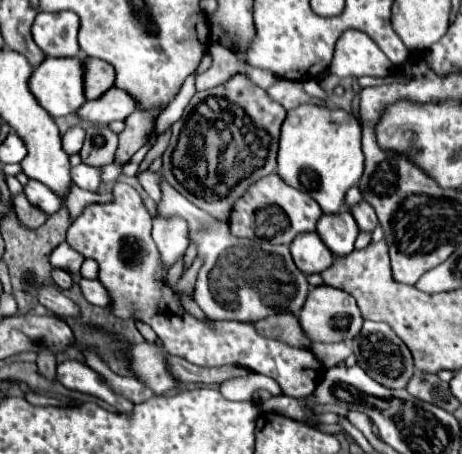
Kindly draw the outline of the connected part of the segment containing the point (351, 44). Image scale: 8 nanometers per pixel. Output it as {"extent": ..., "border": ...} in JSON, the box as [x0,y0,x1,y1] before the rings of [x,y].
{"extent":[330,29,394,77],"border":[[[349,29],[336,42],[330,71],[338,77],[388,77],[394,65],[368,35]]]}

